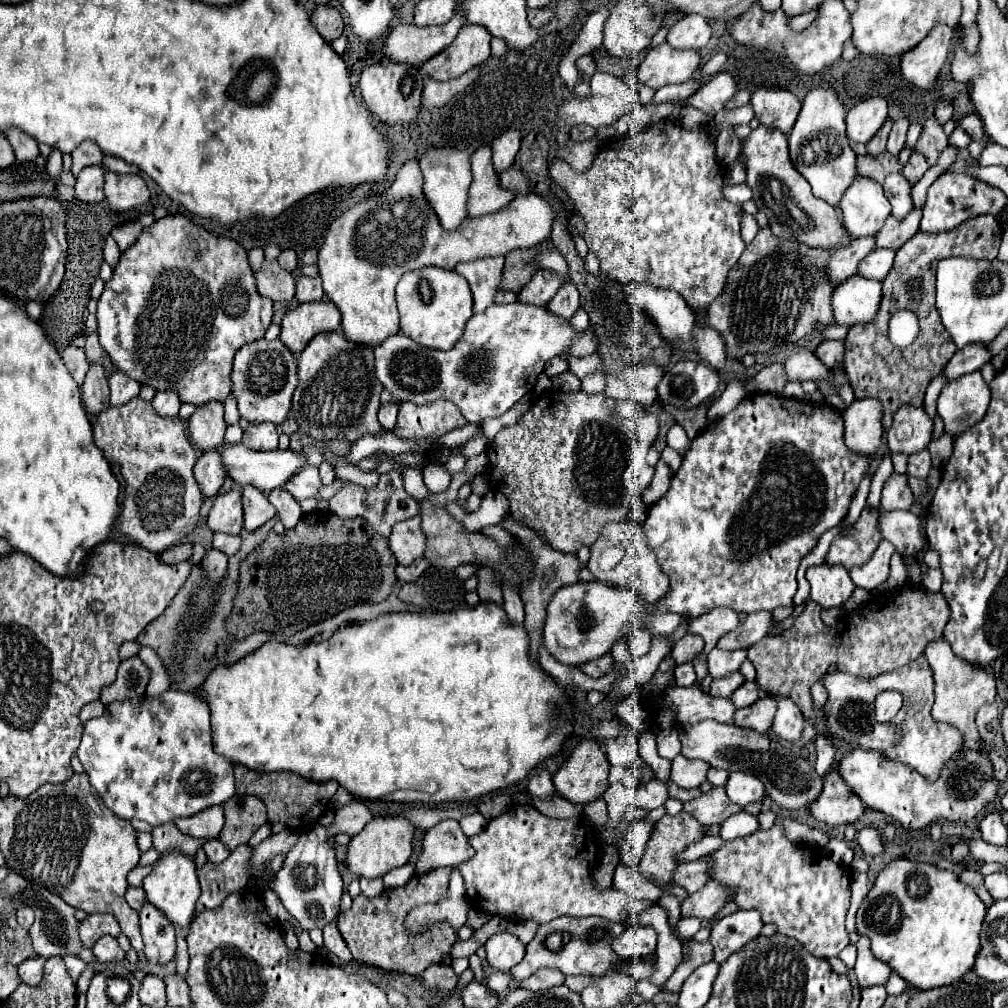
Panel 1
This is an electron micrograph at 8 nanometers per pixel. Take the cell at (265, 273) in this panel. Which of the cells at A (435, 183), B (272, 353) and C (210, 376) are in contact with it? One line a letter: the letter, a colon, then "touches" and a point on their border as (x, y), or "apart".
A: apart
B: apart
C: touches (258, 290)

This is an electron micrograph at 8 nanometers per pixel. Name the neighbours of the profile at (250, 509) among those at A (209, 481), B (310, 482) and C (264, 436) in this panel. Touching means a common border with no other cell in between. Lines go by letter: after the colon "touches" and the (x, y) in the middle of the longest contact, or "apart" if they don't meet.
A: apart
B: apart
C: apart

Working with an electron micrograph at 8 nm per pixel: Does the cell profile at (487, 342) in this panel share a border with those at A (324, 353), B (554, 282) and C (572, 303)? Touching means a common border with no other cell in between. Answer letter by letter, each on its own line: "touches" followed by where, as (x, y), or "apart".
A: touches (374, 370)
B: touches (531, 303)
C: touches (556, 313)

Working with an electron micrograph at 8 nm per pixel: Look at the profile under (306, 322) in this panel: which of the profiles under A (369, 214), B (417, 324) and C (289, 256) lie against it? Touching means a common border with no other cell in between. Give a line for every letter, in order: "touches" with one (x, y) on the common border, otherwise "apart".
A: touches (338, 310)
B: apart
C: apart

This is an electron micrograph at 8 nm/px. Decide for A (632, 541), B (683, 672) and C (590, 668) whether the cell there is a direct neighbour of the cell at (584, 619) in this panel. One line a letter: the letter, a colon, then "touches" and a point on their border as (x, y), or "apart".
A: touches (626, 587)
B: apart
C: touches (596, 658)

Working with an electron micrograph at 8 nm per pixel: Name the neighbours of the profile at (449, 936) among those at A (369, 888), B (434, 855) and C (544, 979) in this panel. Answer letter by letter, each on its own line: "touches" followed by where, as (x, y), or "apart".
A: touches (372, 896)
B: touches (434, 869)
C: apart

